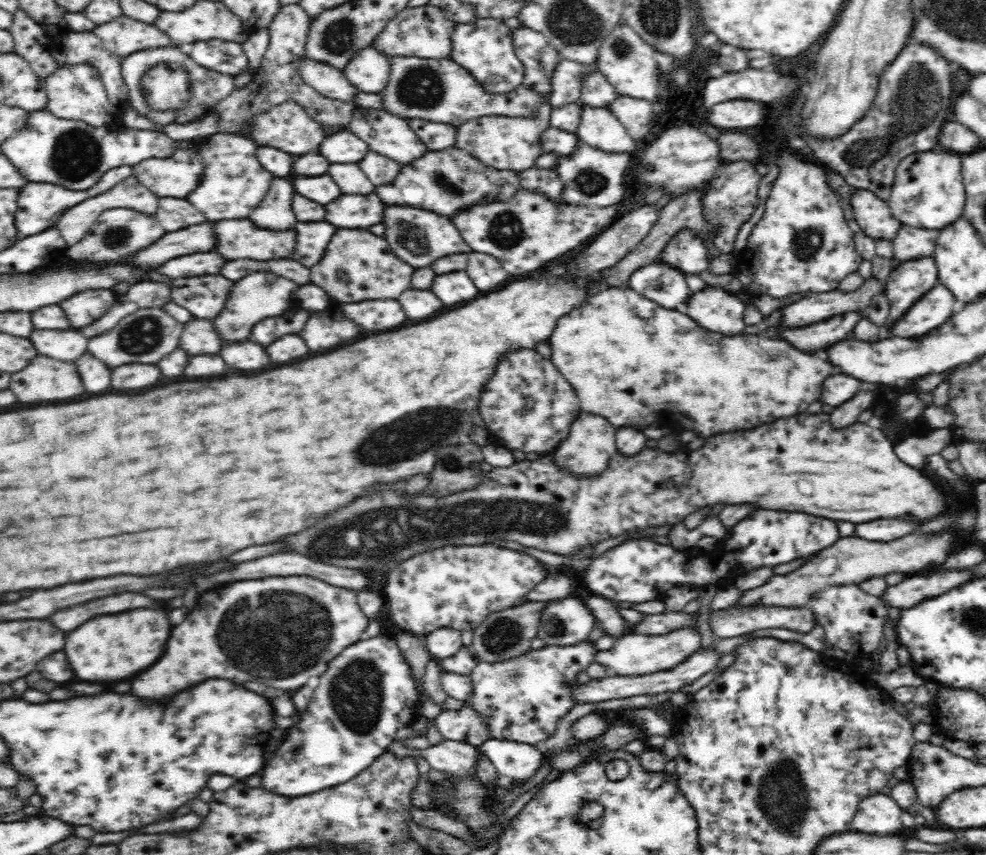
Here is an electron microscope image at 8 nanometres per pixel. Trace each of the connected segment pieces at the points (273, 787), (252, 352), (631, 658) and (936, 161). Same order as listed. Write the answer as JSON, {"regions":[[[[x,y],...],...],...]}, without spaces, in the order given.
{"regions":[[[[378,636],[348,646],[330,662],[326,674],[320,676],[320,684],[316,686],[312,702],[306,707],[300,722],[288,730],[284,742],[264,766],[261,787],[288,797],[304,796],[348,782],[389,750],[398,730],[409,727],[413,719],[421,716],[422,702],[418,691],[411,667],[404,662],[402,652],[392,638]]],[[[238,342],[238,344],[224,344],[220,356],[226,360],[230,368],[236,370],[262,370],[270,366],[270,358],[266,348],[254,342]]],[[[684,627],[663,635],[646,635],[637,632],[628,632],[615,639],[616,644],[611,650],[598,651],[595,661],[606,667],[609,675],[616,676],[642,676],[661,671],[672,670],[685,662],[690,655],[700,649],[702,634],[696,627]]],[[[910,154],[897,166],[891,198],[890,211],[902,225],[926,230],[944,228],[963,215],[966,192],[963,186],[961,157],[956,154]]]]}

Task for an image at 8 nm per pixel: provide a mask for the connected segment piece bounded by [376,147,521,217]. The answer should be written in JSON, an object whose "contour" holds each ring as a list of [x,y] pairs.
{"contour":[[[450,147],[450,150],[442,150],[442,152],[428,152],[422,158],[418,158],[414,162],[414,166],[404,166],[400,170],[400,176],[386,186],[378,186],[376,194],[390,204],[402,204],[402,206],[422,206],[424,210],[452,216],[470,208],[472,204],[486,204],[498,202],[496,196],[505,196],[504,200],[508,201],[514,197],[520,190],[518,173],[502,172],[504,178],[494,178],[494,174],[490,176],[490,180],[484,174],[485,165],[470,156],[464,150]]]}

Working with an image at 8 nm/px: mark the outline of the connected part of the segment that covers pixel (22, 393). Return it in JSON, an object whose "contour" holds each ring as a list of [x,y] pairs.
{"contour":[[[36,356],[26,370],[16,372],[12,376],[10,390],[22,404],[68,400],[84,394],[76,366],[72,362],[58,362],[46,356]]]}

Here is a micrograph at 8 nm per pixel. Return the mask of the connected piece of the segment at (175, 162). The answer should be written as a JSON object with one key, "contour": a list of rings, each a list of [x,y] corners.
{"contour":[[[176,150],[170,158],[150,158],[134,166],[134,176],[156,196],[186,198],[202,178],[202,159],[196,150]]]}

